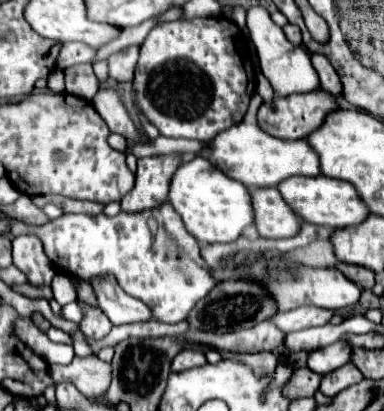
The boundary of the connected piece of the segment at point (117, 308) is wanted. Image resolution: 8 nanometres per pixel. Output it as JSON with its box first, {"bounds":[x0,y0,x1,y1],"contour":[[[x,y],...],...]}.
{"bounds":[90,278,152,324],"contour":[[[94,278],[90,284],[94,288],[96,300],[98,300],[98,308],[102,308],[102,312],[110,318],[112,324],[130,324],[130,322],[146,322],[152,318],[150,308],[136,300],[130,298],[120,286],[118,292],[104,292],[104,288],[100,286],[102,278]]]}

